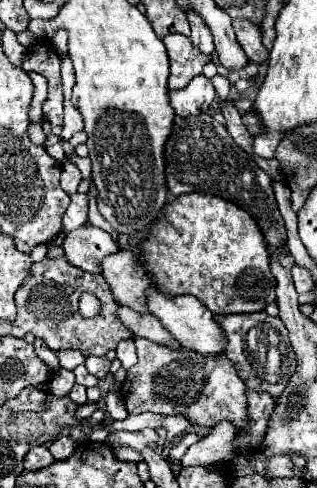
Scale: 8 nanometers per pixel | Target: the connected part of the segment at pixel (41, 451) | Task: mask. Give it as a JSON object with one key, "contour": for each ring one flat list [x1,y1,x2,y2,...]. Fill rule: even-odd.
{"contour":[[36,446,36,448,28,450,28,454,24,458,24,468,26,470,40,470,52,462,54,462,54,456,50,454,48,446]]}

